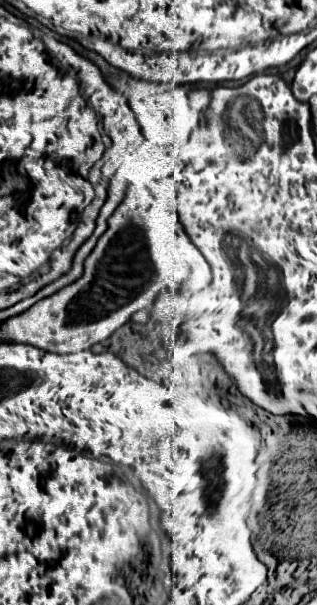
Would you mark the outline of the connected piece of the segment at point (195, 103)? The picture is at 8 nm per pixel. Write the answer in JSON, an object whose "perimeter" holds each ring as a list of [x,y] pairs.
{"perimeter":[[[195,88],[189,92],[189,106],[197,112],[203,112],[205,106],[211,102],[211,90],[209,88]]]}

